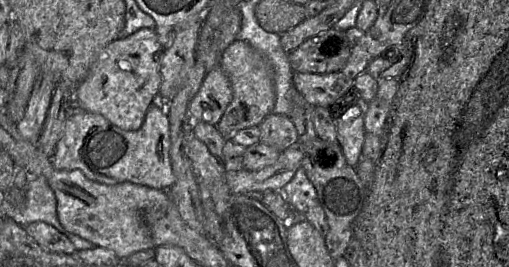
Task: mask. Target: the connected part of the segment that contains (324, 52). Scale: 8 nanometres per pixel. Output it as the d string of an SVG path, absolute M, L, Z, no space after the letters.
M335 27L305 40L288 53L294 72L328 74L341 72L351 53L346 30Z

